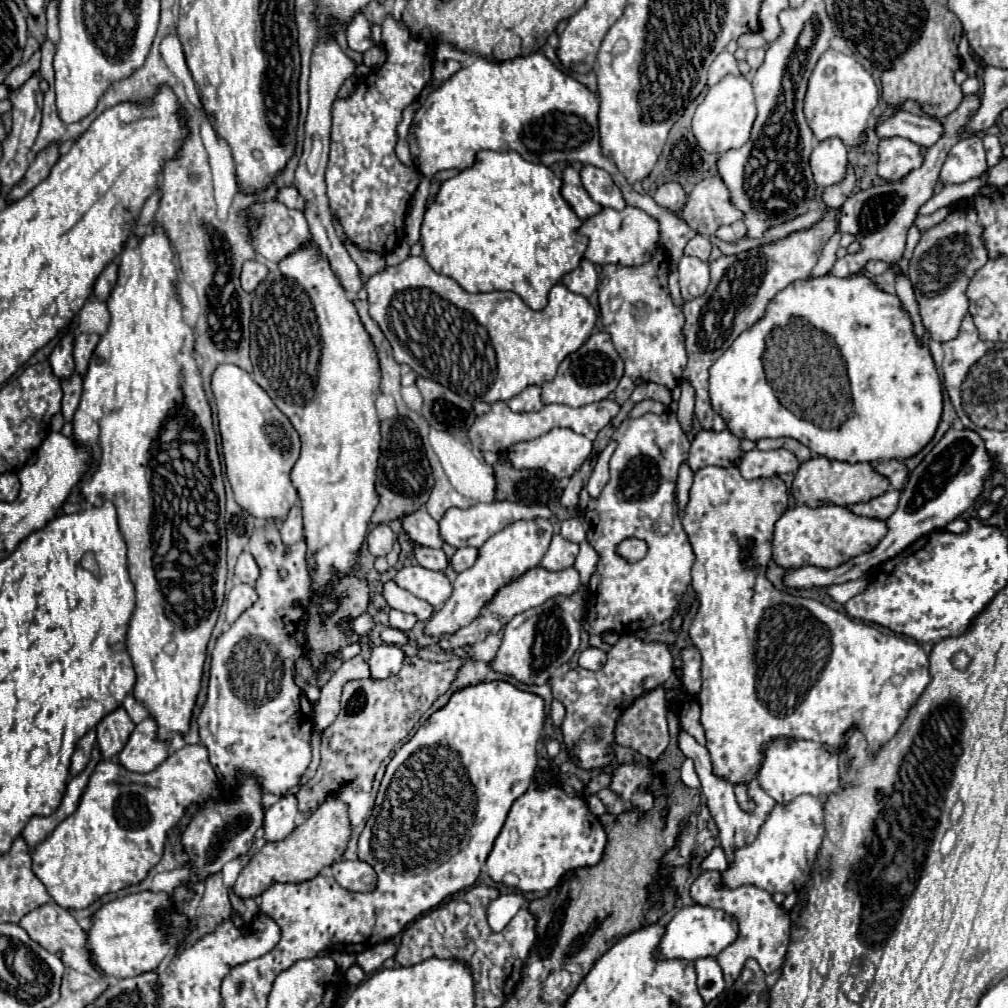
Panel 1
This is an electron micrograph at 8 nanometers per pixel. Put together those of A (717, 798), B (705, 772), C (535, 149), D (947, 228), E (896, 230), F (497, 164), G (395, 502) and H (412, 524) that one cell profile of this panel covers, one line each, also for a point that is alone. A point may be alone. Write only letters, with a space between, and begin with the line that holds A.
A B
C
D
E
F
G
H

